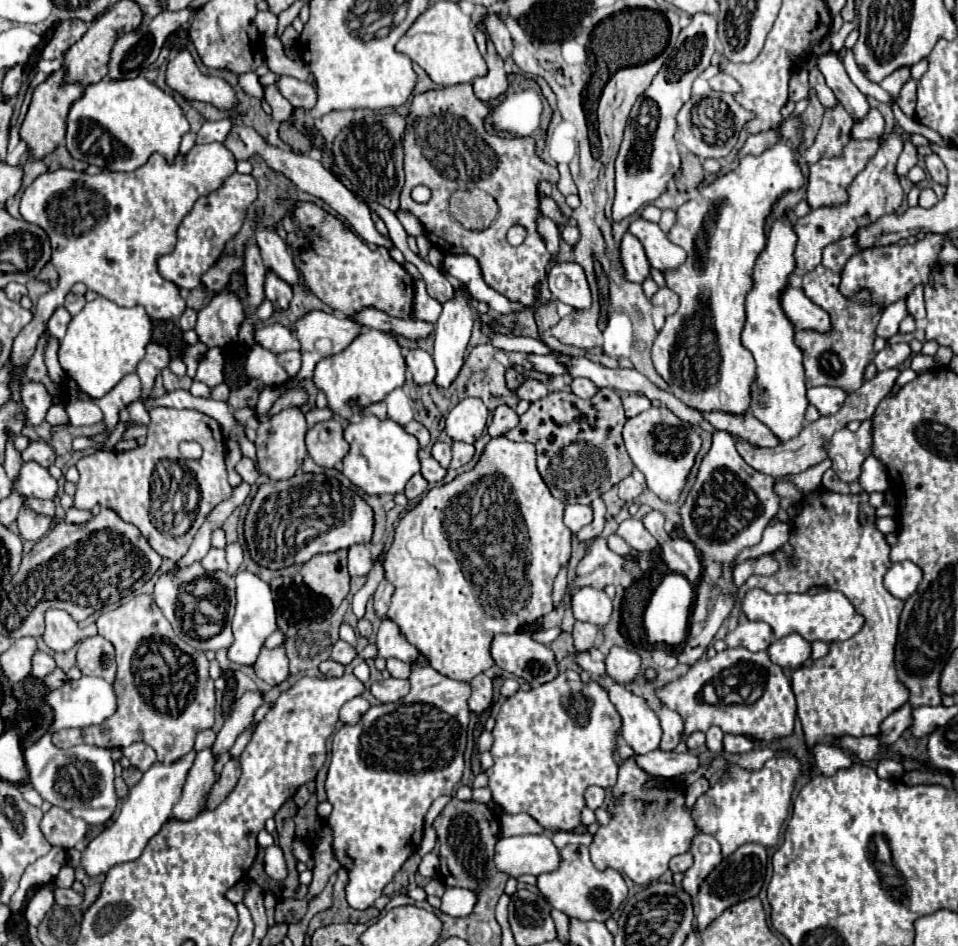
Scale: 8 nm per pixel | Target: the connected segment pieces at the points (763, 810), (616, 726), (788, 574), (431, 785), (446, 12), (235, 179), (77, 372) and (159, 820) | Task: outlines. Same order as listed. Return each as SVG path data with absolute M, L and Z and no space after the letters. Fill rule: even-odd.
M773 757L765 761L759 771L745 771L741 767L727 767L725 775L703 793L693 809L693 819L701 833L713 835L725 857L745 843L759 843L763 847L777 847L781 825L787 819L791 793L801 765L795 757Z
M565 671L565 673L559 673L553 681L541 685L541 687L535 687L531 691L517 691L513 697L509 697L503 705L501 705L501 711L497 715L497 723L495 723L495 729L493 729L493 735L495 735L495 743L491 747L491 753L493 753L493 767L485 771L485 775L489 777L489 789L493 793L493 801L509 815L515 815L515 813L527 813L531 815L545 831L573 831L579 823L581 823L581 809L585 807L585 799L583 799L583 793L589 785L603 785L603 787L613 787L615 781L617 781L617 761L615 761L615 751L617 751L617 737L619 737L619 731L621 731L621 717L617 713L617 709L611 705L609 697L607 697L607 691L595 683L595 681L589 681L589 683L583 683L579 673L575 671Z
M817 489L815 493L809 493L803 497L803 501L797 507L795 517L789 517L785 509L781 509L769 523L787 523L791 527L789 531L789 545L791 553L795 553L795 565L787 565L787 553L783 549L777 549L777 561L779 571L765 577L765 575L751 575L747 579L747 587L759 587L765 589L771 595L777 593L805 593L811 587L829 587L835 591L841 591L855 611L865 617L865 623L857 635L843 643L831 643L829 653L811 665L801 665L793 677L793 691L797 697L797 715L803 725L805 743L807 749L813 749L815 745L833 745L841 737L877 737L881 721L891 715L895 709L903 707L907 703L907 689L897 681L895 675L895 643L897 643L897 625L899 615L903 611L903 601L893 597L883 587L883 577L887 569L891 567L889 561L889 545L885 541L885 535L875 527L875 507L869 505L869 493L831 493L827 489ZM859 515L865 515L865 523L861 523Z
M419 659L411 665L415 665L415 671L409 675L411 691L399 703L375 705L357 725L343 725L333 735L331 765L325 783L327 801L333 811L327 817L327 825L333 831L333 853L349 873L345 893L353 909L369 909L383 895L383 887L393 881L395 873L417 851L423 839L425 813L431 803L441 795L453 795L463 777L463 753L471 719L467 705L471 685L443 677Z
M437 1L399 39L395 49L409 55L413 63L423 67L427 71L427 75L439 87L471 83L473 79L487 75L487 65L477 49L473 33L475 33L475 27L473 27L471 17L465 15L457 3Z
M233 173L231 177L227 177L227 181L223 181L223 185L215 189L215 193L199 197L199 201L195 201L193 209L187 213L187 217L181 221L177 229L177 245L173 253L163 255L159 259L161 277L173 281L177 287L183 289L199 287L201 275L207 273L207 269L217 263L227 241L231 241L237 235L247 215L247 207L255 199L257 199L255 179L251 175L241 173Z
M99 295L71 319L59 347L59 363L89 397L103 397L121 377L137 369L137 363L145 355L145 347L151 343L151 333L151 319L141 305L119 307L115 301Z
M193 749L187 755L179 757L179 761L173 761L171 765L163 765L163 763L151 765L151 769L143 773L143 779L135 787L131 787L129 795L123 801L123 809L119 817L107 829L103 829L103 833L95 837L85 849L69 849L67 853L69 865L71 867L83 865L89 877L97 877L97 875L105 875L111 867L119 863L135 861L143 853L149 839L155 833L159 833L161 825L169 819L173 805L181 797L187 773L195 761L195 756L196 752Z

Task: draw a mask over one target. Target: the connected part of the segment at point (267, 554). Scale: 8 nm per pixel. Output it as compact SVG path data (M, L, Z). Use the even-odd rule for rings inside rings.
M299 471L291 479L259 485L245 515L243 529L251 559L259 567L277 571L303 565L319 553L369 543L373 535L373 511L353 489L343 487L337 479Z

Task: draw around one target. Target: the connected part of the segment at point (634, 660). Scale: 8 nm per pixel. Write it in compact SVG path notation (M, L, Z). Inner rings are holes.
M611 647L609 655L605 657L605 669L615 681L629 683L639 675L641 655L623 647Z

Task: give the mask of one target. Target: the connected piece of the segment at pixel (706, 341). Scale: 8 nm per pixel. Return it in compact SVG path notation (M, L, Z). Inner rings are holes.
M791 115L787 121L783 121L783 125L777 129L777 135L779 135L779 139L777 139L777 143L775 143L771 149L765 149L761 155L747 155L747 157L741 157L737 169L729 171L727 175L717 177L717 179L715 179L713 183L709 183L707 187L701 187L693 199L689 199L685 205L681 205L681 207L677 209L677 221L675 221L673 229L671 229L669 235L667 235L671 243L675 243L675 245L679 245L679 247L683 247L683 249L687 251L687 261L685 261L679 269L667 271L667 273L665 273L667 287L679 295L681 305L679 305L679 309L677 309L673 315L667 317L663 329L657 333L657 337L655 337L653 345L651 345L651 357L653 357L653 365L655 365L657 373L659 373L667 383L671 383L671 393L673 393L677 399L681 399L685 405L689 405L689 407L693 407L693 409L699 409L699 411L727 411L727 413L737 413L737 415L741 415L741 413L747 413L747 409L749 409L749 389L751 389L751 383L753 383L753 379L755 379L755 359L751 357L751 351L745 349L743 343L741 343L741 331L743 331L743 325L745 325L745 297L747 297L747 293L751 291L751 285L753 285L751 273L755 271L755 261L759 259L759 253L763 253L763 249L765 249L765 245L767 245L767 239L765 239L765 221L767 221L767 217L771 215L771 207L777 203L777 199L779 199L785 191L797 191L797 189L803 185L803 173L801 173L799 163L795 161L797 149L799 149L799 145L803 143L803 121L801 121L801 117L799 117L799 115Z

